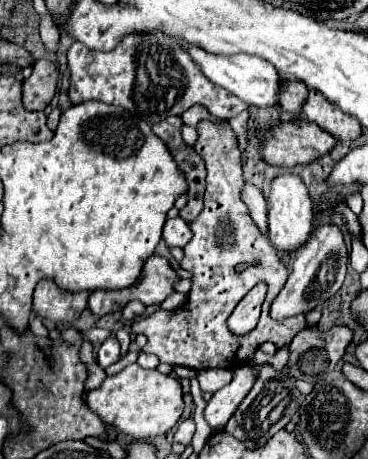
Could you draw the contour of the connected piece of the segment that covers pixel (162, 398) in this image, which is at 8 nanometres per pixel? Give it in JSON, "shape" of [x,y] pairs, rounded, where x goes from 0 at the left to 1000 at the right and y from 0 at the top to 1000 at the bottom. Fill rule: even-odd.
{"shape":[[[372,791],[345,795],[323,813],[285,821],[274,843],[242,856],[236,887],[285,922],[313,926],[334,948],[361,956],[421,956],[454,943],[497,900],[492,834],[465,817],[432,813],[427,804],[389,804]]]}

